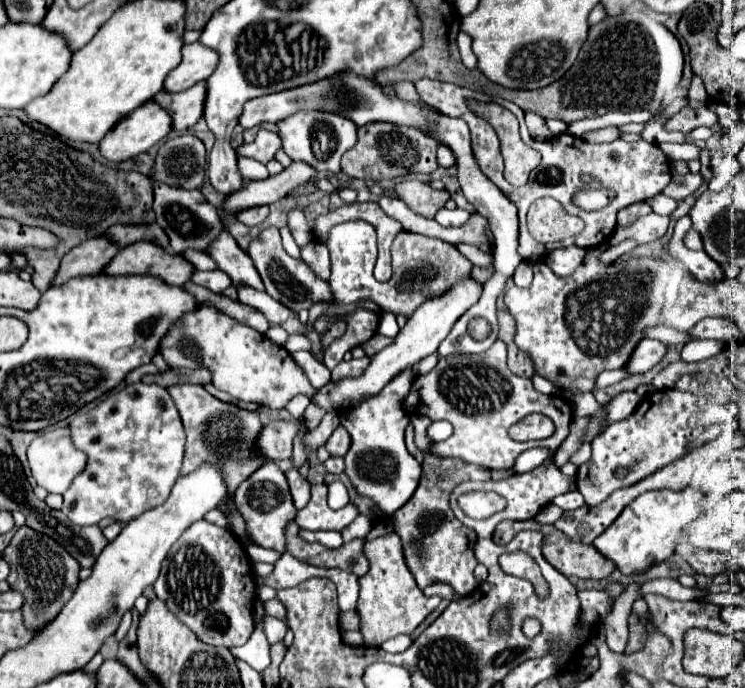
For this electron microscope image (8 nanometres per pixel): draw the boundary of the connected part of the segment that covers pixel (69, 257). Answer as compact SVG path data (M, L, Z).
M95 237L87 239L85 243L73 247L63 259L61 267L51 281L51 287L59 287L61 283L81 277L81 275L97 275L117 253L119 249L109 243L105 237Z

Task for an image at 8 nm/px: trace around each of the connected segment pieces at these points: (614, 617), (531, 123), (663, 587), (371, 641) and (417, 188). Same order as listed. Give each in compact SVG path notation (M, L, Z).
M629 585L617 599L613 611L609 613L609 619L605 621L607 629L607 645L615 653L623 653L625 645L629 641L629 627L627 627L627 617L631 613L631 605L637 597L637 585Z
M527 113L527 115L525 115L525 121L527 121L527 127L529 127L529 131L531 131L531 135L533 135L535 139L547 141L547 139L553 137L553 133L551 133L551 129L547 127L545 119L539 117L537 113Z
M655 579L655 581L647 581L639 587L639 597L645 597L647 593L657 593L675 601L693 601L701 595L707 595L707 591L699 591L699 589L687 589L683 587L679 581L675 579Z
M389 533L375 541L367 541L363 553L369 559L371 567L367 575L359 577L357 607L361 617L361 633L365 637L367 647L379 647L383 641L399 633L413 633L425 621L425 617L437 608L441 598L425 597L423 591L417 587L413 575L405 567L401 541L397 533Z
M421 181L397 183L395 191L399 199L403 199L411 211L429 219L433 219L435 213L443 209L445 201L449 199L447 191L435 191L427 183L421 183Z

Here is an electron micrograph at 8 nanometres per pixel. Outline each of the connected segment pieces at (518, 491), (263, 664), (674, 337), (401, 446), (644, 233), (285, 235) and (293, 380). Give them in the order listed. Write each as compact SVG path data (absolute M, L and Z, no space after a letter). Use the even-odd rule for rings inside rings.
M551 455L549 459L545 459L535 471L531 473L523 473L523 475L513 475L509 479L503 479L503 481L494 481L489 479L487 481L469 481L463 482L458 485L451 494L450 497L450 507L454 515L463 523L465 526L473 529L477 534L478 538L489 538L492 536L494 529L497 524L503 520L511 521L525 521L525 519L533 519L537 515L539 509L543 509L545 505L549 505L557 495L561 493L567 493L571 491L571 487L575 485L575 479L573 477L567 477L561 473L561 469L555 465L555 457ZM470 490L487 490L495 491L499 493L505 501L507 501L507 507L503 511L494 514L493 516L484 520L475 520L467 515L458 506L457 500L459 496L467 493Z
M261 617L261 619L257 621L255 631L253 631L251 639L249 639L245 645L241 645L241 647L231 647L231 649L229 649L237 659L249 663L255 671L263 671L263 669L267 669L269 663L271 663L269 651L267 651L267 643L269 643L269 641L267 641L267 637L265 637L263 623L265 623L265 617Z
M657 325L657 327L649 327L647 331L645 331L645 337L651 337L651 339L659 339L661 343L665 343L665 345L673 345L673 343L681 343L681 345L685 345L687 341L691 341L689 339L689 333L677 333L675 329L669 329L669 327L665 327L665 325Z
M405 371L405 375L397 375L381 395L367 399L365 403L343 411L341 425L351 435L351 447L345 459L345 473L351 479L353 487L361 497L371 499L385 517L391 517L397 509L401 509L411 495L415 493L421 477L421 465L415 457L405 449L405 427L409 423L409 415L405 411L405 397L411 391L413 371Z
M649 213L641 219L637 219L633 223L633 227L617 227L615 233L611 235L609 243L617 245L627 237L637 239L639 243L649 243L649 241L655 241L655 239L661 239L667 233L667 227L669 227L669 217Z
M288 227L281 228L280 234L282 239L282 245L284 249L287 251L287 253L295 259L300 259L301 258L300 248L295 243Z
M197 307L185 313L161 339L159 351L173 369L207 367L213 375L213 385L239 401L283 409L295 395L305 393L311 397L315 391L285 347L275 345L263 333L227 317L215 307Z

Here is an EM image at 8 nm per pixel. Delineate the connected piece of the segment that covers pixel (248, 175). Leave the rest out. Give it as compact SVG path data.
M237 157L239 159L239 171L245 179L249 181L259 181L259 179L267 179L269 171L265 165L257 163L255 159L247 159L247 157Z

